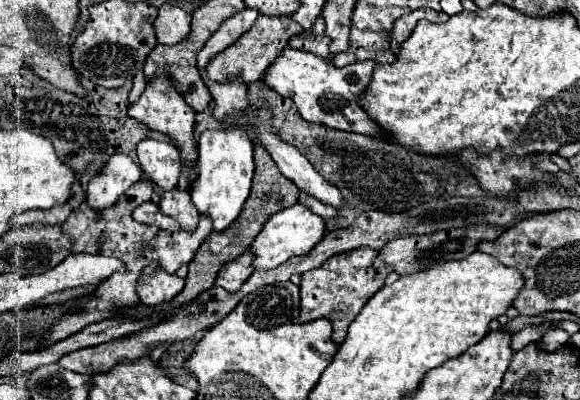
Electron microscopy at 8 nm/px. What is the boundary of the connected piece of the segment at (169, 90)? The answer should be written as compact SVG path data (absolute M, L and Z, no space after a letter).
M159 72L145 88L145 92L141 94L139 102L135 102L129 112L131 118L139 120L141 124L147 124L151 130L167 134L171 140L175 140L175 146L179 150L181 156L181 170L189 170L189 186L195 182L195 162L197 162L197 144L193 138L193 124L195 124L195 112L191 110L191 106L187 106L187 102L183 100L183 96L175 90L175 86L171 84L169 76L165 72Z

